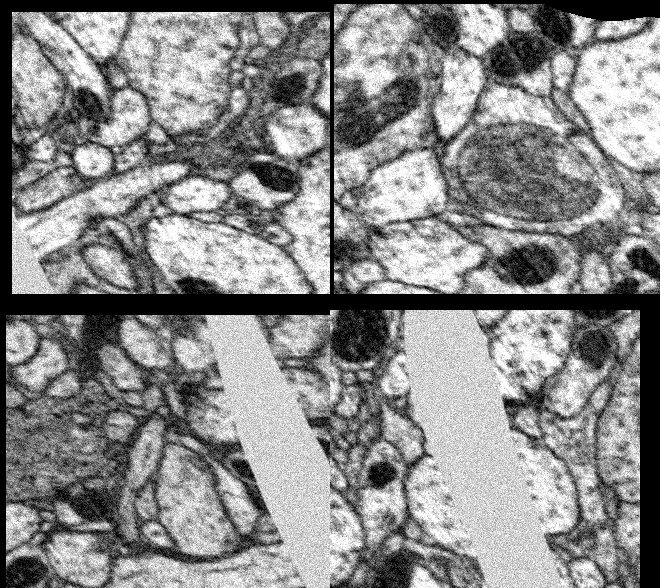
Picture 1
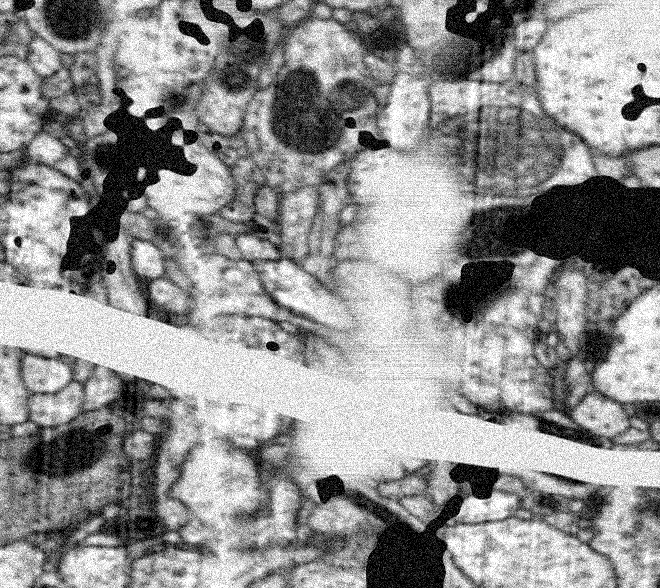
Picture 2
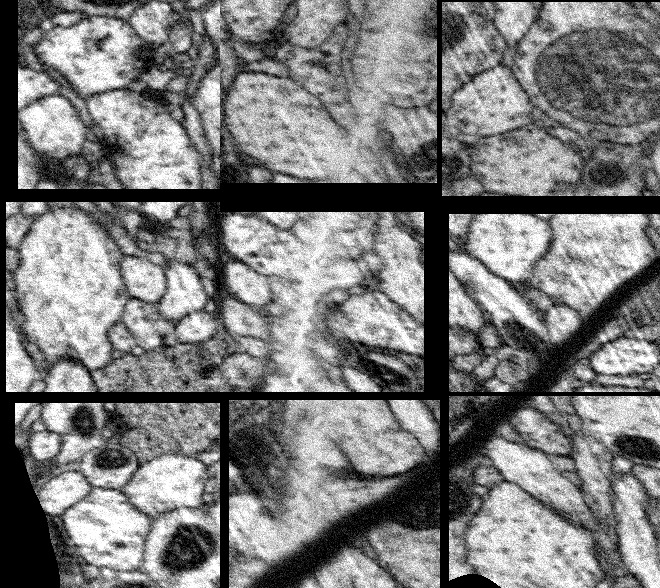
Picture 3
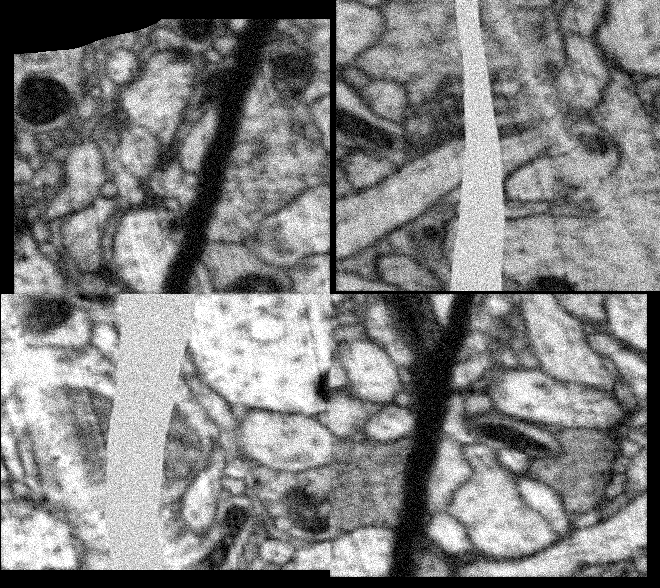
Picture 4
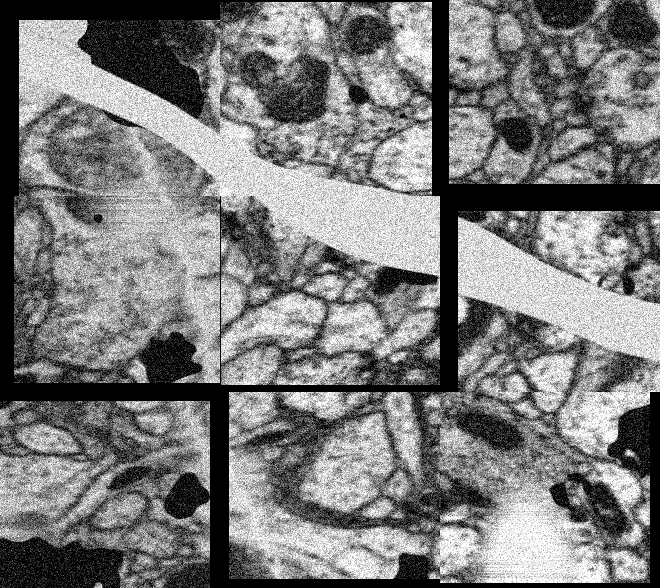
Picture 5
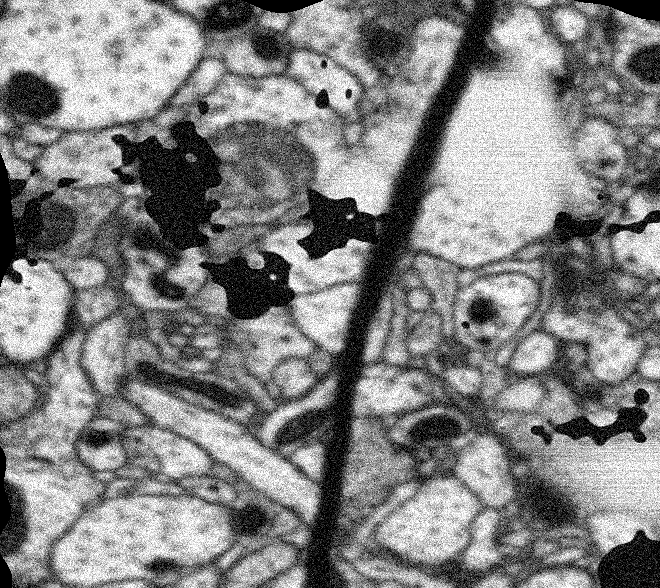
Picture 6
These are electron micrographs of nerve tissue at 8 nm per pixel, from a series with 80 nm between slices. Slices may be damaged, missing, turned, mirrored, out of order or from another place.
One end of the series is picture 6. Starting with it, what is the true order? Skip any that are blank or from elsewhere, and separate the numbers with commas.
6, 4, 3, 1, 5, 2

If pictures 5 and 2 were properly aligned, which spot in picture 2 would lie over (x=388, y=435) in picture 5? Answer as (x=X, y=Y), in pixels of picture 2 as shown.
(x=191, y=466)

